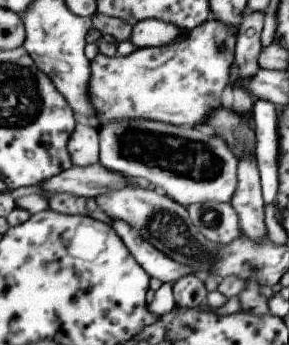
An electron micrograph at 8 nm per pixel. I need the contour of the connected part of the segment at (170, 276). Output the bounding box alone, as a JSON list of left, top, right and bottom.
[109,217,194,284]

